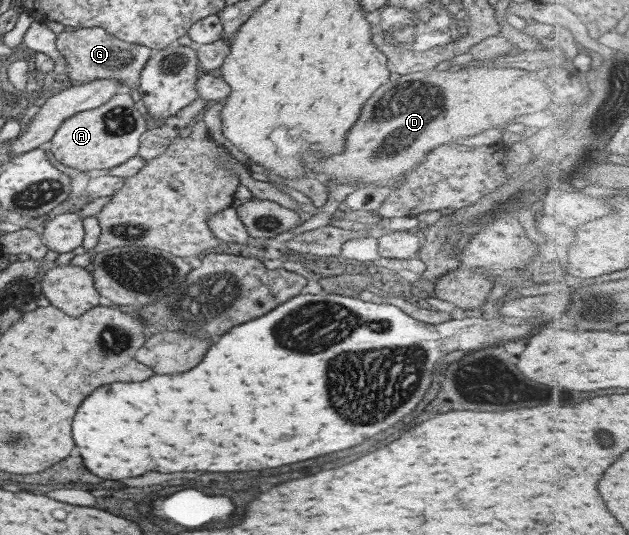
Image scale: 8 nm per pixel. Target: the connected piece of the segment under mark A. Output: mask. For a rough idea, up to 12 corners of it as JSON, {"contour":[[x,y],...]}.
{"contour":[[128,91],[68,117],[48,140],[69,169],[139,154],[146,130]]}

